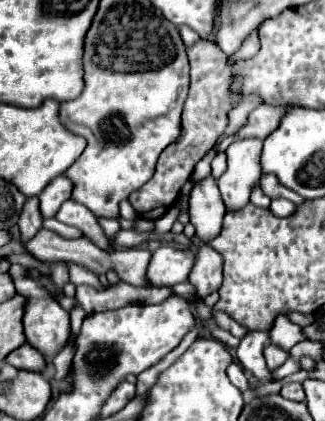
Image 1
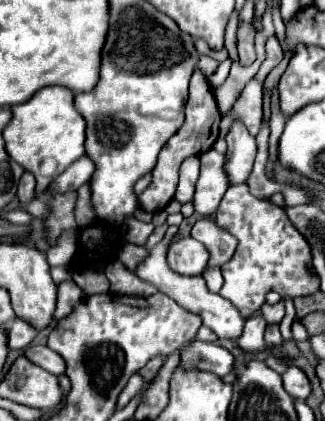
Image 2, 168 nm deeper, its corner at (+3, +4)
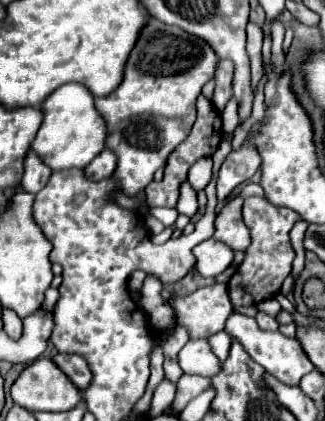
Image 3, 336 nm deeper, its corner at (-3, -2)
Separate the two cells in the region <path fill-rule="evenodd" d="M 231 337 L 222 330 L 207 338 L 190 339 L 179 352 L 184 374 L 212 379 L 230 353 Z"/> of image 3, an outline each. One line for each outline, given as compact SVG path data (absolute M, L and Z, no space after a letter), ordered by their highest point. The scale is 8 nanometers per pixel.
M222 330L221 332L215 332L215 334L212 334L212 336L208 337L208 342L211 346L212 352L214 352L219 362L225 362L230 353L230 335L227 334L225 330Z
M207 338L188 340L180 350L178 359L184 374L212 379L221 369L221 362L212 352Z

